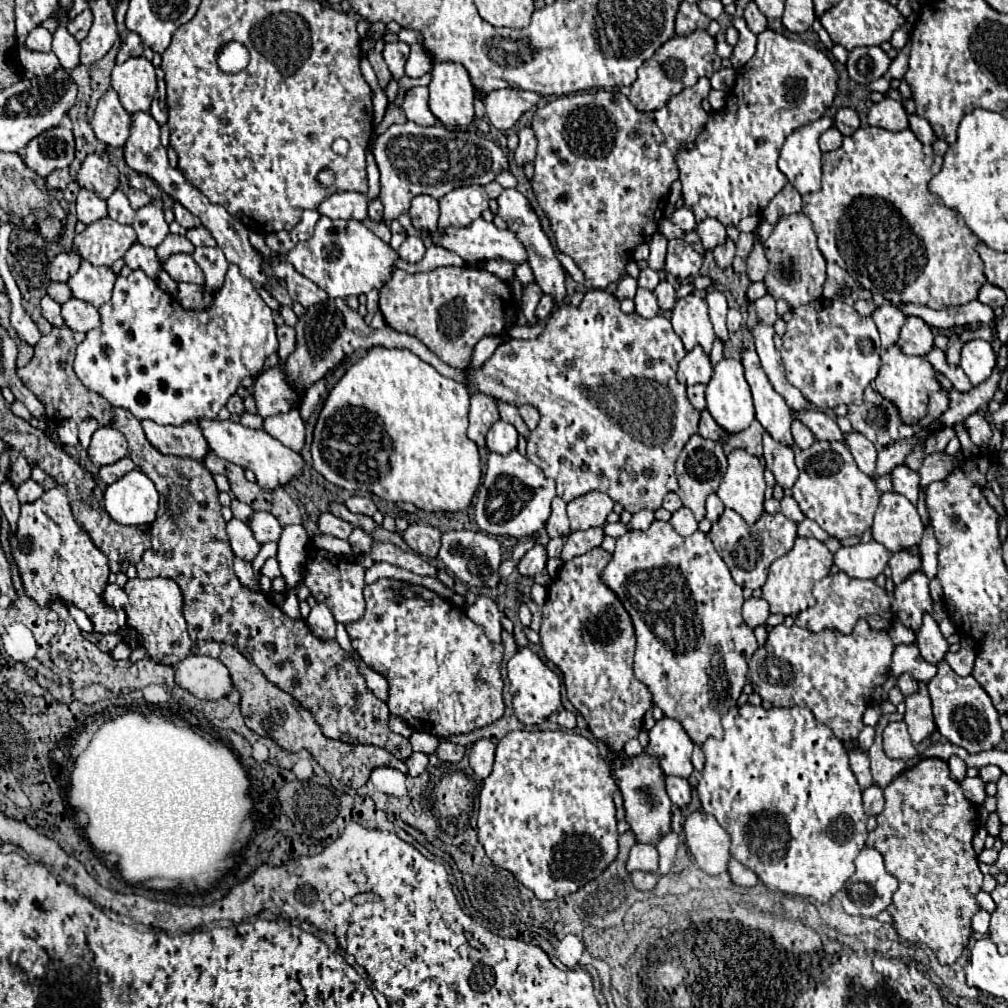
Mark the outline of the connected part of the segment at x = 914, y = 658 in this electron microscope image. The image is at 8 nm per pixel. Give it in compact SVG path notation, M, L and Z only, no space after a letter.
M900 644L894 648L890 668L886 678L898 678L900 674L910 674L918 682L928 682L936 674L936 666L928 664L920 654L916 644Z

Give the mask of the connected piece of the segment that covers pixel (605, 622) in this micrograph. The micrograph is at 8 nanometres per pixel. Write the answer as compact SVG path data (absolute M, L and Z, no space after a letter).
M592 548L562 564L558 576L548 586L548 600L542 608L540 646L546 658L560 668L566 696L584 716L590 732L612 750L622 750L642 730L642 720L652 708L652 698L632 672L636 634L630 616L618 598L614 598L614 592L602 586L598 578L606 562L610 562L610 554L602 548Z

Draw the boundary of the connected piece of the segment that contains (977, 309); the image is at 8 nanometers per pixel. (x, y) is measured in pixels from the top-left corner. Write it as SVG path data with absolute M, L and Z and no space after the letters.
M972 300L964 306L948 306L942 310L932 310L928 306L902 304L906 316L920 316L928 326L948 330L954 326L972 326L972 324L990 324L996 320L994 310L980 300Z

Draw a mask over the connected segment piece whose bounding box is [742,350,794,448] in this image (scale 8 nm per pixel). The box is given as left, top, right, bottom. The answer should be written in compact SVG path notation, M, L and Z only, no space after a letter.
M742 350L742 364L746 370L746 380L752 388L756 420L774 440L794 448L794 440L790 434L792 410L786 406L786 402L782 402L782 396L770 386L770 380L766 378L766 372L758 362L758 354L754 350Z

